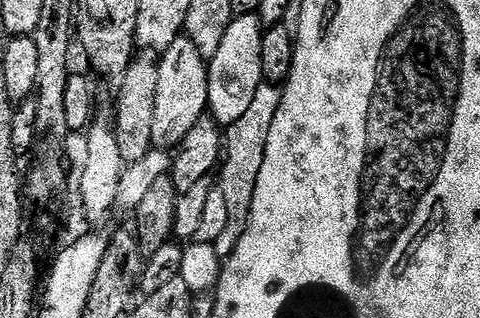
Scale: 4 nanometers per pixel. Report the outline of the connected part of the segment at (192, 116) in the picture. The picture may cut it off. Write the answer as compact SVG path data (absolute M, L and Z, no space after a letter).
M178 38L157 60L154 113L151 114L149 143L157 150L173 150L182 138L203 118L207 108L206 84L209 73L206 63L197 54L188 38Z

